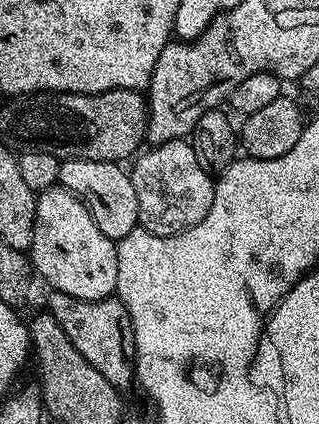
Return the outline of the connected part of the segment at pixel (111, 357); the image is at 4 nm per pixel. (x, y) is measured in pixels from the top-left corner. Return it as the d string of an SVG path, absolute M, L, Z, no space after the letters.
M51 291L48 311L54 315L56 322L72 338L72 346L108 378L115 388L125 390L135 379L134 371L134 336L132 318L128 310L117 298L105 300L81 300L72 298L63 292Z

